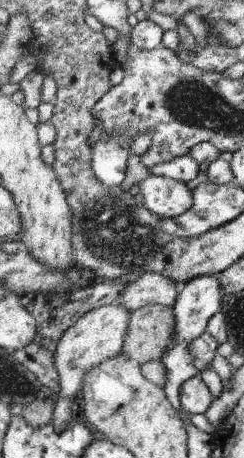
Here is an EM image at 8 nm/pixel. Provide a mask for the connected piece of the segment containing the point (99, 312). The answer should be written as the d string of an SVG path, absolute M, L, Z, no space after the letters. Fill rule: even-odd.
M114 303L90 311L64 333L55 356L56 366L60 373L60 390L58 390L59 399L54 408L52 423L58 434L64 432L70 420L73 419L71 417L72 403L78 392L85 390L86 376L89 372L104 361L116 358L123 352L133 312L123 303Z

